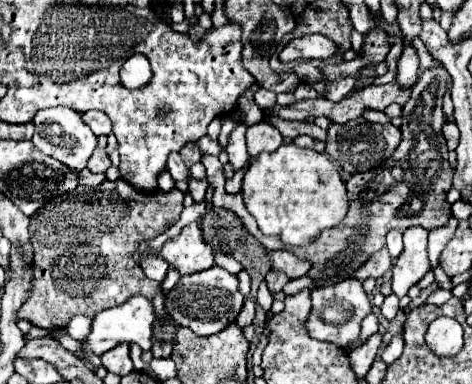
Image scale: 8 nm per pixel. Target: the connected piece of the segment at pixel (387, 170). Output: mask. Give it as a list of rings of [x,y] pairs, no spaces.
[[[444,68],[422,70],[410,100],[402,106],[402,142],[394,152],[394,158],[378,170],[354,174],[346,182],[350,210],[340,226],[324,230],[306,248],[288,248],[300,258],[310,258],[310,262],[314,262],[308,276],[314,278],[316,286],[328,286],[350,278],[368,256],[382,248],[388,230],[406,230],[410,226],[434,230],[448,224],[452,206],[446,202],[446,194],[452,188],[454,170],[448,164],[448,148],[442,136],[442,124],[446,120],[442,112],[442,96],[446,88],[448,74]]]

